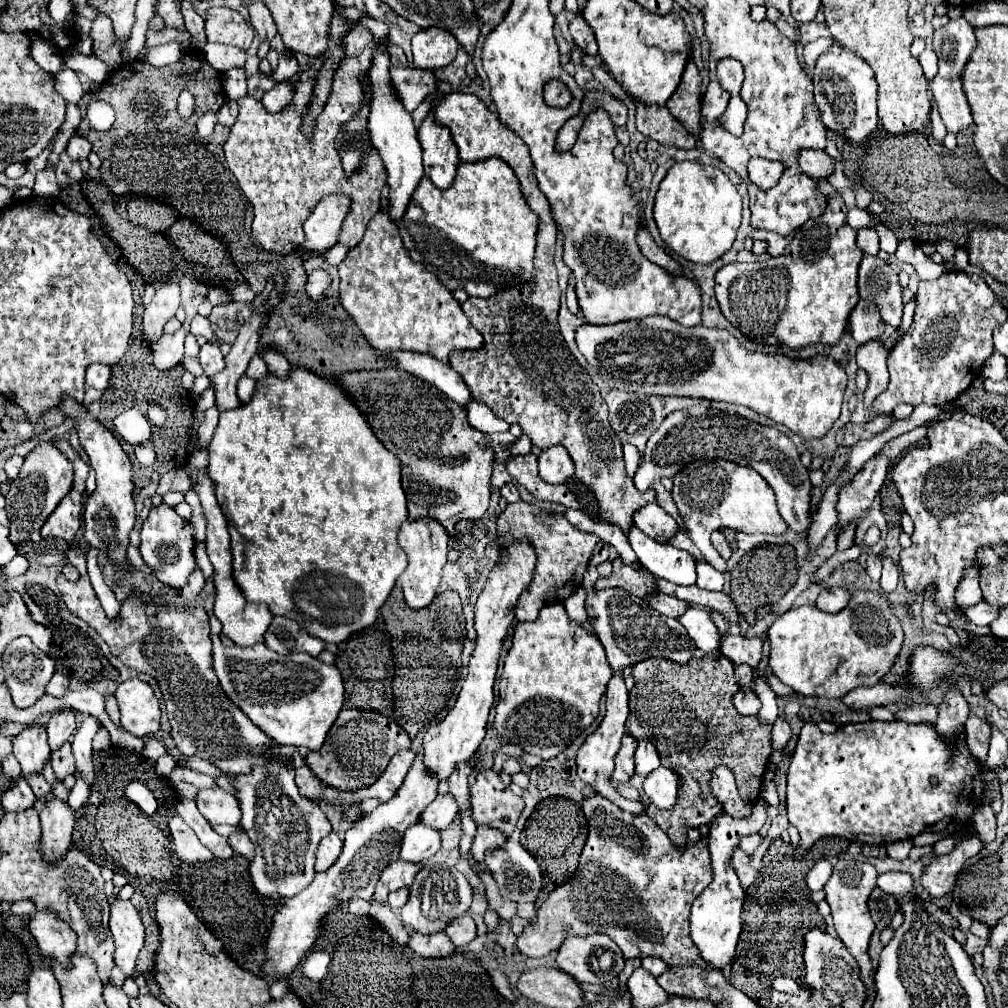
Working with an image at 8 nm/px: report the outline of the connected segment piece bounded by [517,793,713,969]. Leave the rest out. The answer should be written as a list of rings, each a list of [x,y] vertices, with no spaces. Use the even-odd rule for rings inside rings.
[[[597,793],[587,797],[581,809],[589,823],[589,837],[583,847],[577,871],[567,883],[551,891],[543,907],[537,911],[537,917],[517,937],[519,951],[527,957],[543,957],[549,955],[553,949],[559,949],[559,945],[569,935],[607,933],[621,947],[625,959],[661,957],[669,967],[697,965],[709,969],[711,965],[701,961],[697,947],[689,939],[689,909],[713,879],[705,839],[691,843],[683,853],[677,853],[669,837],[645,813],[637,817],[625,813]]]

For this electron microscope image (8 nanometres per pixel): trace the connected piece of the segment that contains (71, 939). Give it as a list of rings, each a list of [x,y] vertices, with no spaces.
[[[39,909],[29,923],[41,953],[69,969],[69,955],[75,953],[77,935],[67,921],[61,921],[53,909]]]

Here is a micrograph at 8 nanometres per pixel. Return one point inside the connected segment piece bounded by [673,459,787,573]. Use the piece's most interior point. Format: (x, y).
(712, 494)

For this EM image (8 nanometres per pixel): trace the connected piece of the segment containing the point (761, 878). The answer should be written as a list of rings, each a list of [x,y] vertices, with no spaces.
[[[773,841],[763,859],[757,881],[747,889],[747,899],[741,917],[741,937],[737,943],[737,957],[731,967],[731,985],[759,1001],[763,1007],[769,1005],[771,981],[777,977],[803,979],[803,935],[807,929],[825,929],[823,917],[817,913],[817,905],[811,901],[811,891],[805,885],[807,871],[815,863],[813,849],[801,859],[793,861],[793,847],[787,841]]]

